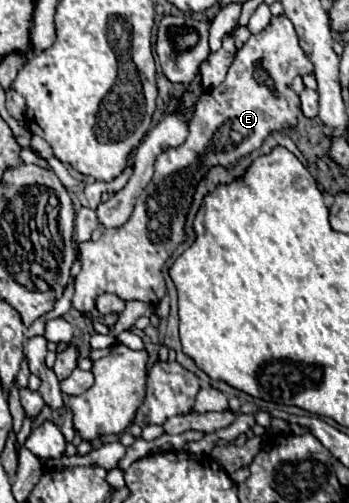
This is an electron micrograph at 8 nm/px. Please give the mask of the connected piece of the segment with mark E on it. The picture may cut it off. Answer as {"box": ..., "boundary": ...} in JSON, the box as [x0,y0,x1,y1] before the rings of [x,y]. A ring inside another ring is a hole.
{"box":[72,16,314,314],"boundary":[[[274,16],[260,34],[252,34],[236,52],[226,80],[218,88],[204,92],[196,104],[186,142],[178,148],[168,148],[156,158],[154,178],[136,200],[130,220],[118,230],[104,230],[98,240],[76,244],[82,270],[74,278],[72,308],[84,314],[92,312],[94,300],[104,292],[118,294],[122,300],[144,300],[154,306],[160,302],[166,294],[162,268],[172,252],[186,242],[184,226],[196,184],[206,178],[212,166],[230,170],[242,156],[260,150],[268,134],[298,124],[300,100],[290,90],[298,74],[314,74],[314,64],[300,48],[292,22],[286,16]],[[256,62],[272,78],[276,94],[256,94]]]}

